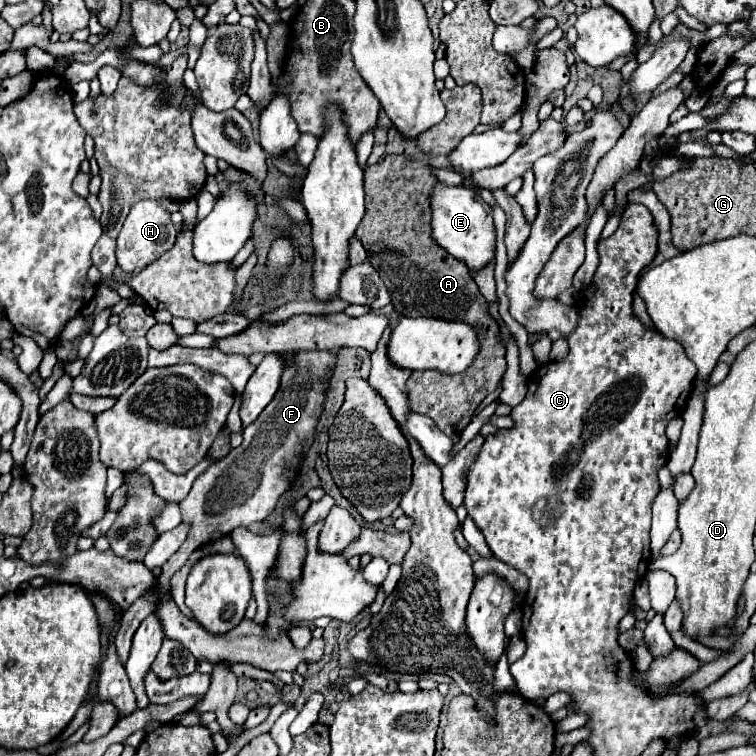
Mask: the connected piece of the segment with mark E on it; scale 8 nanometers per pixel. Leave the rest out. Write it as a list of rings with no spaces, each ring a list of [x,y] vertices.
[[[443,183],[435,185],[433,191],[433,237],[435,241],[451,253],[455,259],[465,261],[469,273],[479,273],[495,257],[495,225],[493,215],[487,213],[481,197],[467,187],[447,187]]]

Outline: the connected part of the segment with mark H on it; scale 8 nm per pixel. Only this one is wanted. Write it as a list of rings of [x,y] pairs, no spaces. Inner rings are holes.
[[[145,199],[131,207],[125,225],[117,237],[117,263],[123,271],[139,271],[147,265],[151,265],[155,259],[159,259],[165,251],[169,251],[175,243],[177,229],[171,223],[171,213],[157,201],[157,199]]]

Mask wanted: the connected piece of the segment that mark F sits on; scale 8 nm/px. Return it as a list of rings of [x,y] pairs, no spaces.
[[[299,351],[295,359],[297,361],[285,369],[281,387],[273,401],[251,425],[245,427],[243,443],[225,459],[209,465],[207,471],[201,473],[193,483],[189,495],[179,503],[181,515],[191,525],[191,529],[179,551],[171,555],[169,561],[161,567],[161,575],[157,577],[157,595],[161,595],[161,587],[169,589],[171,577],[187,563],[189,555],[197,547],[221,539],[237,527],[263,521],[275,509],[279,497],[285,495],[291,487],[289,479],[285,477],[285,463],[289,459],[303,457],[309,451],[319,417],[323,413],[323,377],[337,363],[337,357],[329,351]]]

